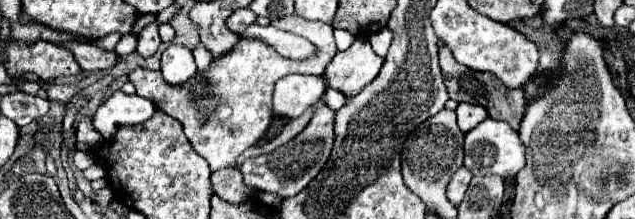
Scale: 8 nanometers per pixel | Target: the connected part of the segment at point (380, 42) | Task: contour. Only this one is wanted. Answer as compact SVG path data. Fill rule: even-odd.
M383 28L383 30L375 32L375 36L371 36L373 52L375 52L377 56L381 56L381 58L387 54L389 44L391 44L391 32L389 32L389 28Z

